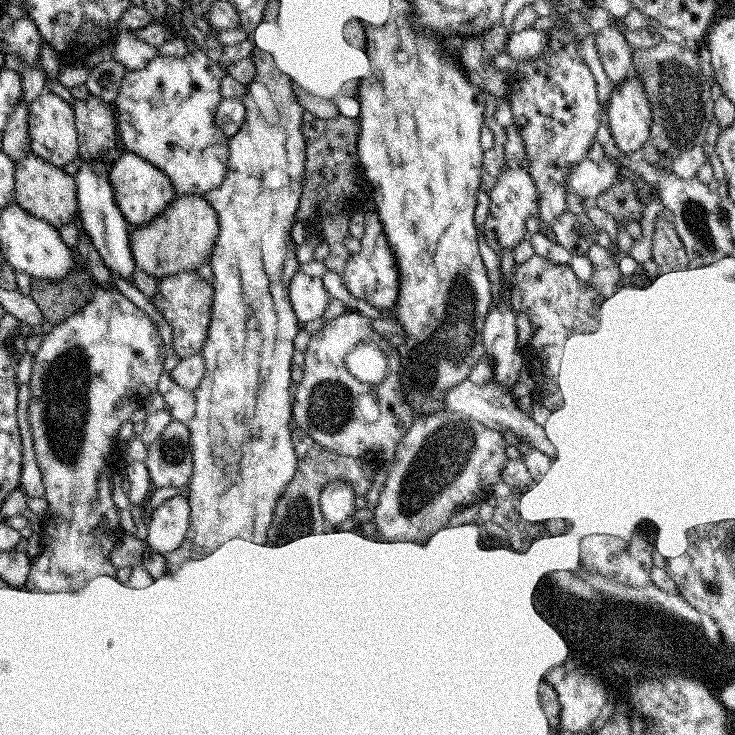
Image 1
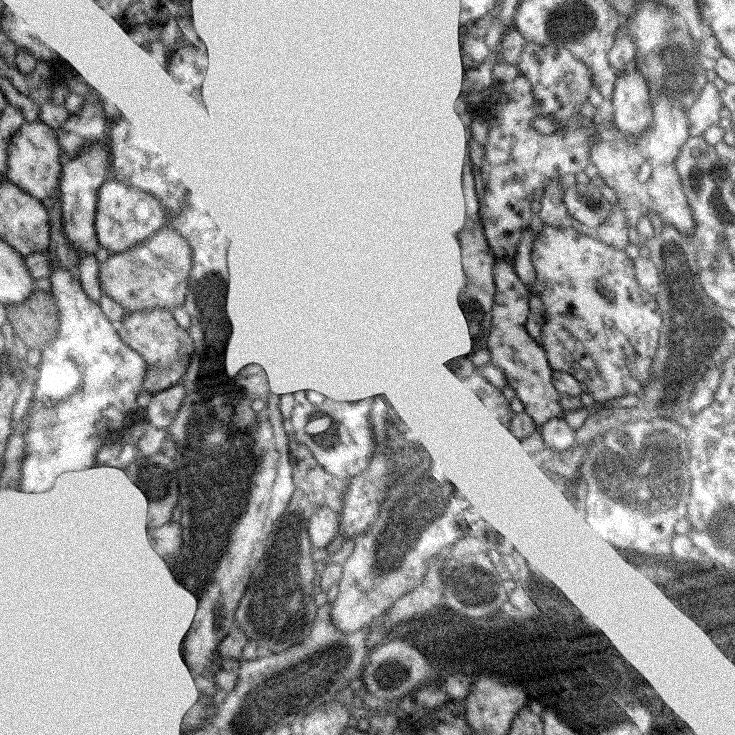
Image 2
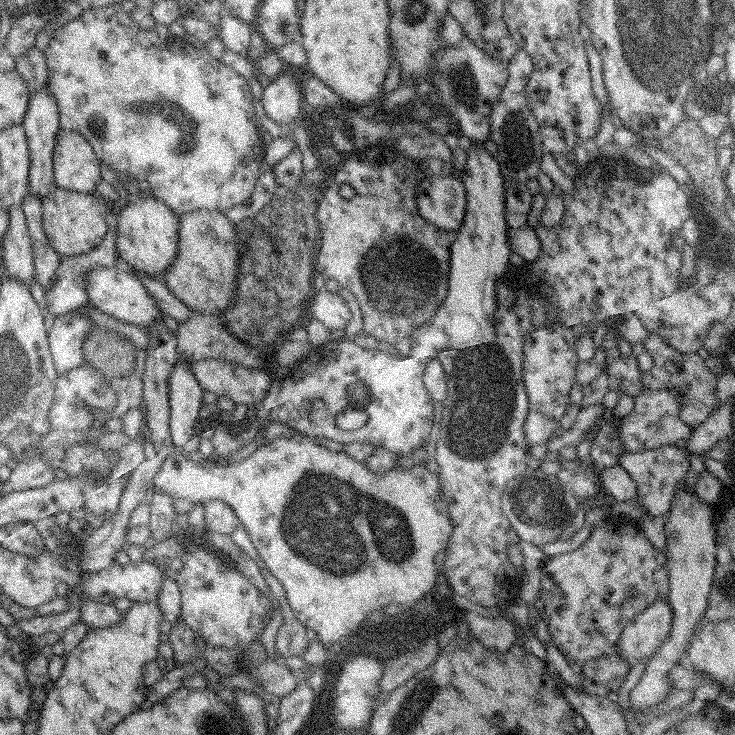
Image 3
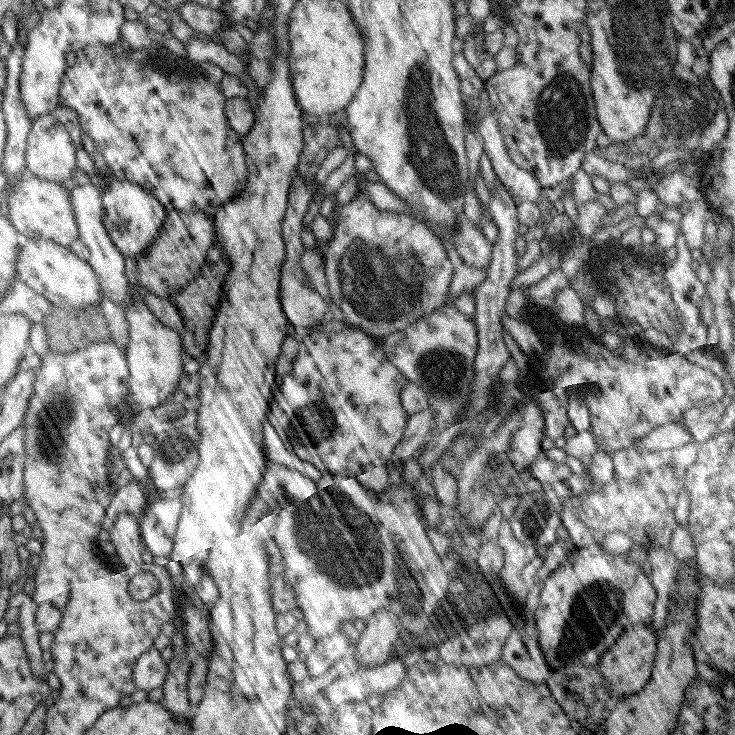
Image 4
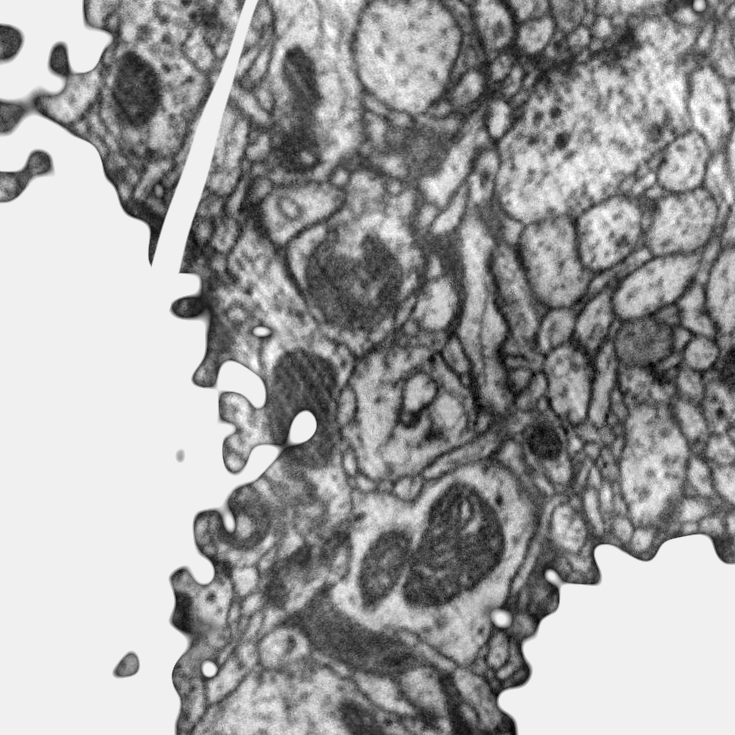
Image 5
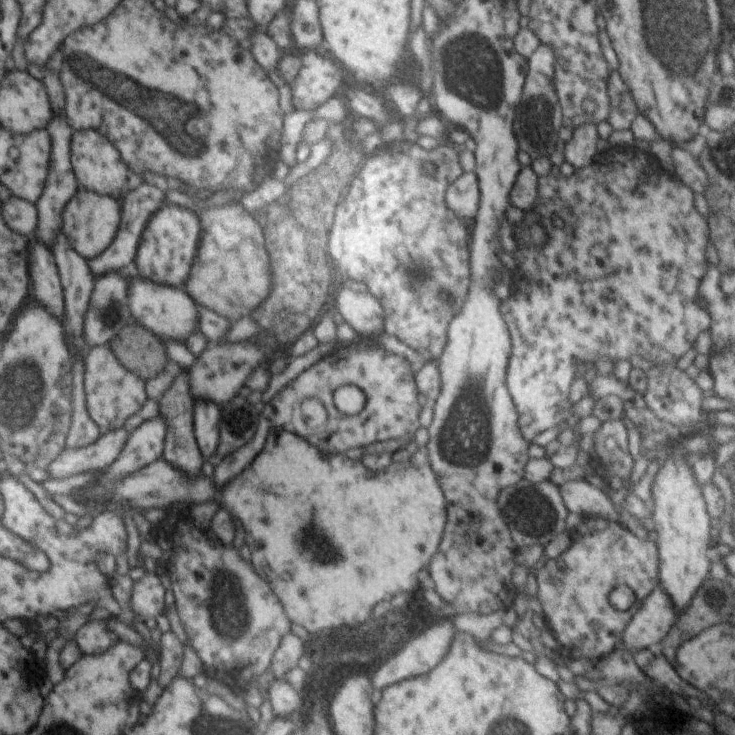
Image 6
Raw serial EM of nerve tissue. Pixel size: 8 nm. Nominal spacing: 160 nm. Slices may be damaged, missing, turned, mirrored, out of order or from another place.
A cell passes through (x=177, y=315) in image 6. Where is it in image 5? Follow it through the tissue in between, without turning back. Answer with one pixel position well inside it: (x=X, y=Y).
(x=659, y=282)

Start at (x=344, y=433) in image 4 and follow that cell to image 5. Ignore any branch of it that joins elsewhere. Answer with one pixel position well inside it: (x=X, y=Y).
(x=382, y=449)

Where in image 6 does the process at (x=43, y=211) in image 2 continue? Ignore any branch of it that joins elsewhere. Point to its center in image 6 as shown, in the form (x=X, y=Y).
(x=91, y=221)

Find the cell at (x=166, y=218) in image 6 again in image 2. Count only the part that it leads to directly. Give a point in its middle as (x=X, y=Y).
(x=124, y=217)

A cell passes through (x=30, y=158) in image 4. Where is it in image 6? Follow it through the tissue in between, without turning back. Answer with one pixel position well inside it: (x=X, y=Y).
(x=98, y=167)

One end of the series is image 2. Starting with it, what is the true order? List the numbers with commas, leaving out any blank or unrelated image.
2, 1, 4, 5, 3, 6

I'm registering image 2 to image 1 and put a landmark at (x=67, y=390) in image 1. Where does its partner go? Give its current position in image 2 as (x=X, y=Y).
(x=54, y=425)

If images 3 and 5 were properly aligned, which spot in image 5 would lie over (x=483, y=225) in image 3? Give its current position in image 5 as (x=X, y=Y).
(x=252, y=226)

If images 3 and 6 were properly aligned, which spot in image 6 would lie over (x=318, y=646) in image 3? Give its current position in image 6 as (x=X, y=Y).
(x=305, y=651)

